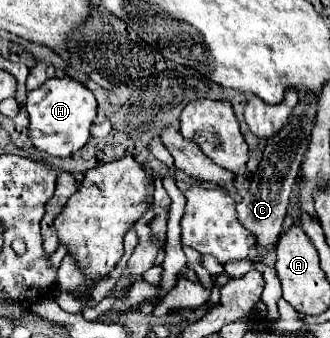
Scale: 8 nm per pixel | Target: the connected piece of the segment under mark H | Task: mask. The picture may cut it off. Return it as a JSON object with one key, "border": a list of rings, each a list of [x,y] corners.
{"border":[[[63,76],[63,78],[51,78],[47,84],[43,84],[37,90],[31,90],[27,94],[25,110],[29,112],[31,124],[29,124],[29,140],[37,150],[43,150],[51,156],[69,156],[85,146],[89,140],[89,126],[93,124],[97,116],[97,102],[89,88],[85,88],[81,82]]]}

